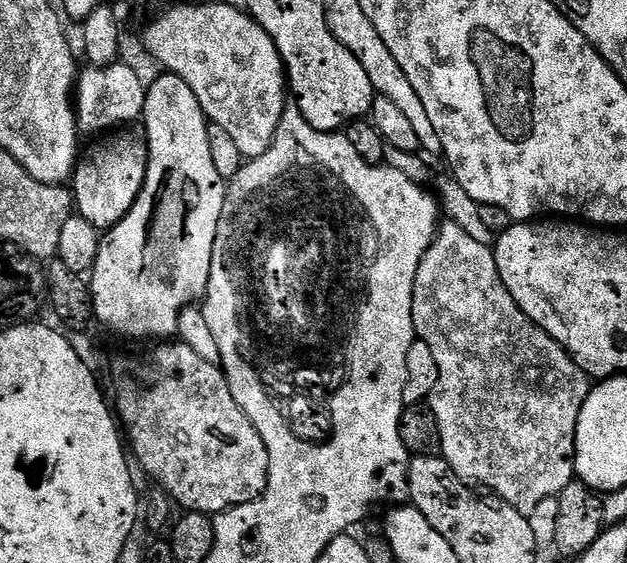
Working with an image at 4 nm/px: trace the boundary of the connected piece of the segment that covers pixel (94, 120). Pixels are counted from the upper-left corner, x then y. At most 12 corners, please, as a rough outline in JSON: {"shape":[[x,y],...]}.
{"shape":[[124,61],[79,72],[76,122],[85,136],[135,124],[145,80]]}

